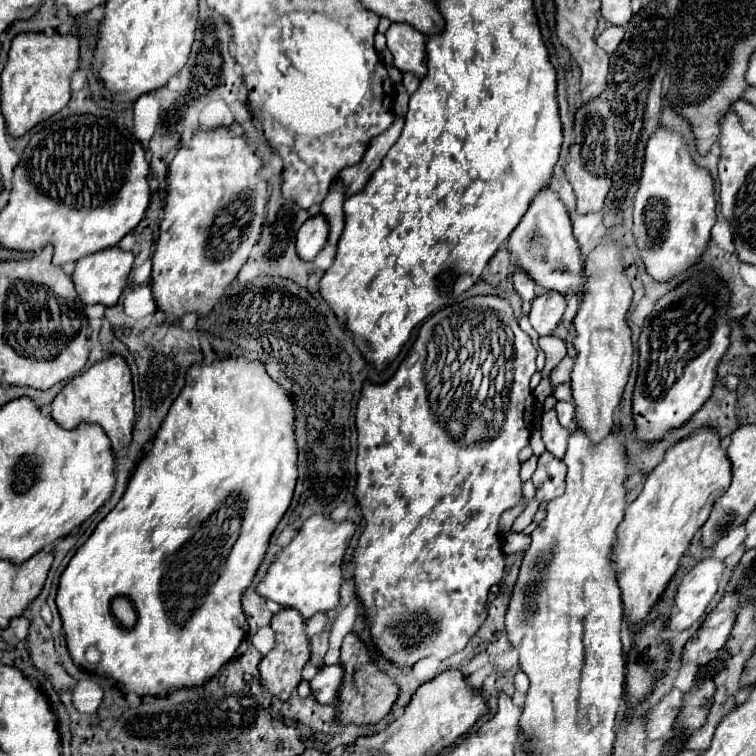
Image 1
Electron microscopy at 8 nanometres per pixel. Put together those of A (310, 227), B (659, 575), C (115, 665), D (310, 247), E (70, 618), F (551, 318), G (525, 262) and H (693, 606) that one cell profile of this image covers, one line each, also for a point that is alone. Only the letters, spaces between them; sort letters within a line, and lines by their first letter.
A D
B
C E
F
G
H

